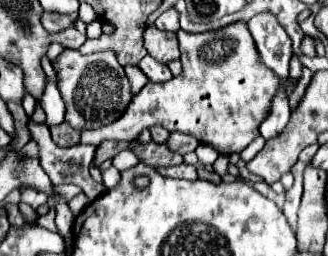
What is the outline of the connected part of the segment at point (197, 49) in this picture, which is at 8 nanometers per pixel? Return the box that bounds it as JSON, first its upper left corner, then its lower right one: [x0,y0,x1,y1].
[80,21,296,155]

